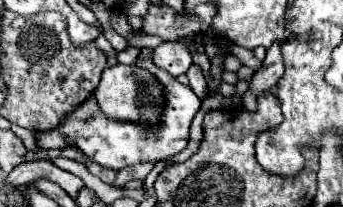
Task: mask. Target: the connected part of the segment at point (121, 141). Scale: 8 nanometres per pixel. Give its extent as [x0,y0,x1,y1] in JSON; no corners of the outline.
[56,58,200,170]

